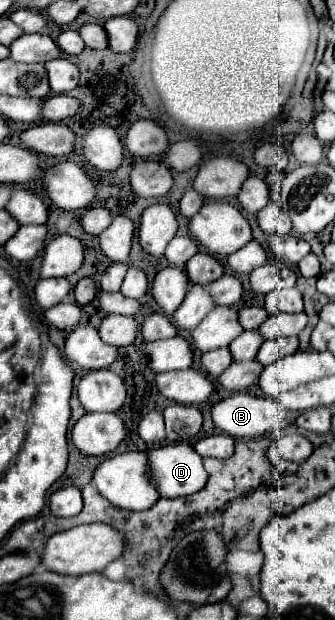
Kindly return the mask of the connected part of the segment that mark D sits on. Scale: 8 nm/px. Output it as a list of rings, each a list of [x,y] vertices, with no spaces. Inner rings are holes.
[[[188,443],[164,445],[148,451],[148,469],[160,497],[176,499],[200,491],[208,473],[202,457]]]

